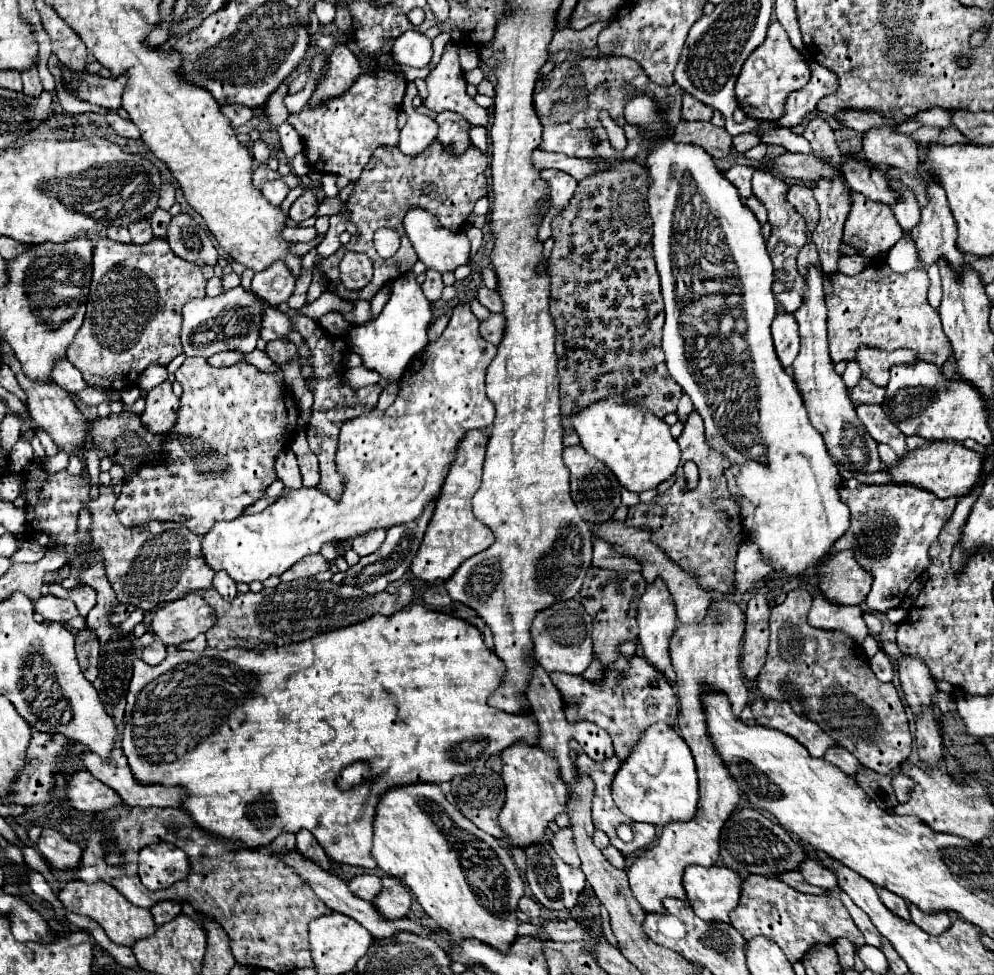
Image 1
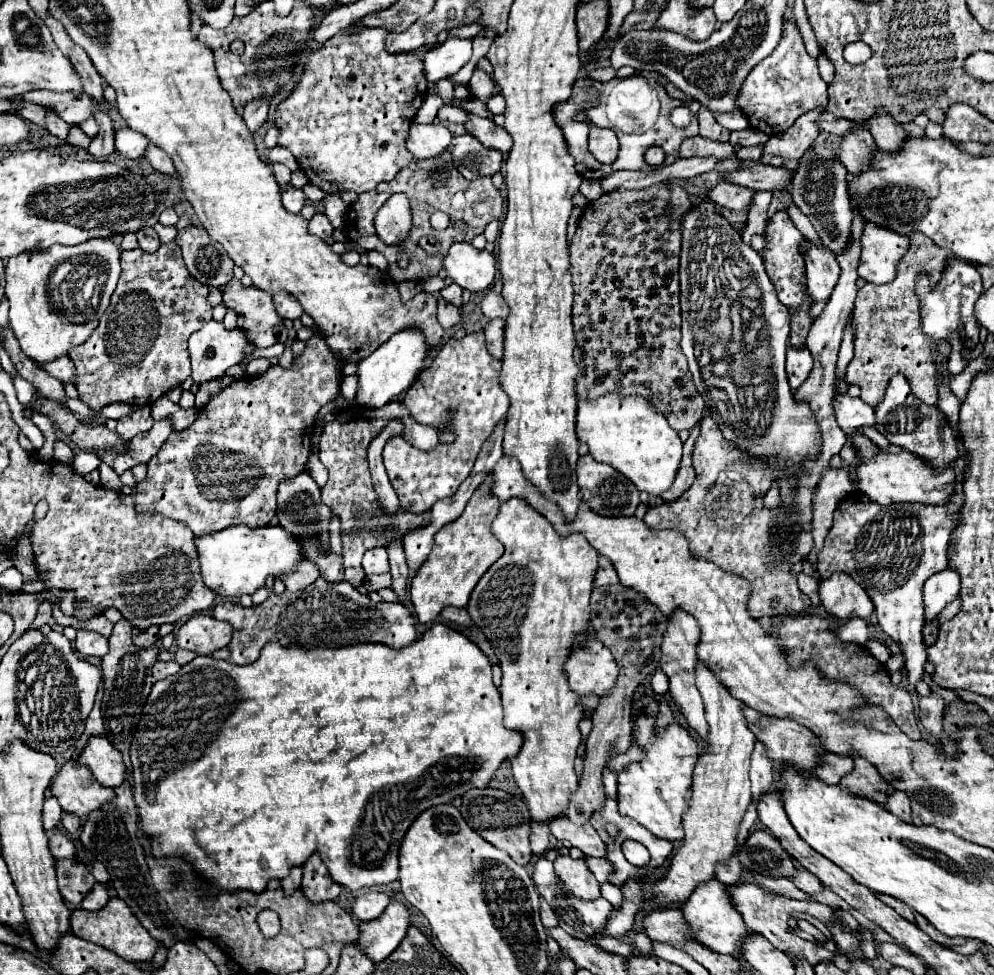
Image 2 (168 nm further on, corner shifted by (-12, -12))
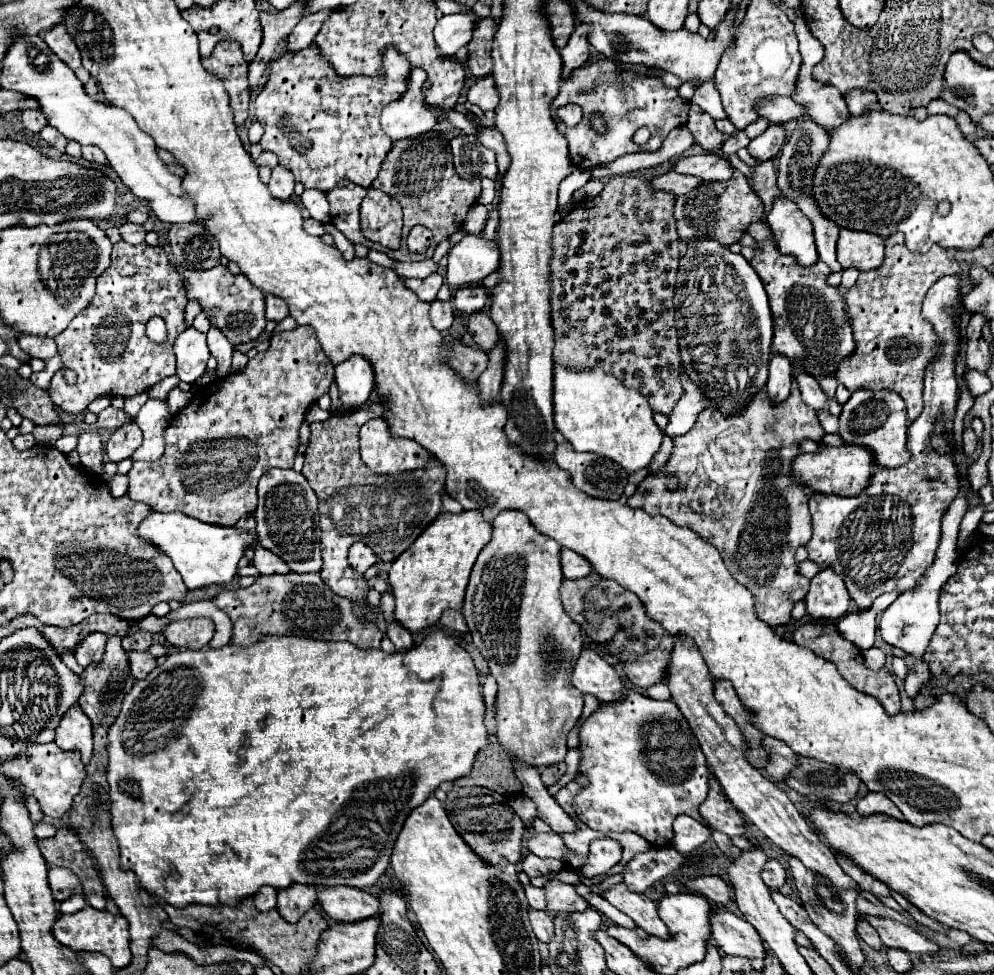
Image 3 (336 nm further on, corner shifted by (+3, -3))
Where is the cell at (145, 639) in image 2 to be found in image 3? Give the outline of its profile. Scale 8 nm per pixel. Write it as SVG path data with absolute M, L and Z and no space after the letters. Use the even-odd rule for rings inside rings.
M136 629L122 639L122 647L126 651L148 651L152 647L152 635L144 629Z

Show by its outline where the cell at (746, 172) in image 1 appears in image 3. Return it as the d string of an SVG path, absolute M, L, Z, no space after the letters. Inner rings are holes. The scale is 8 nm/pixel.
M670 171L670 173L664 173L664 175L660 175L660 177L654 177L654 179L652 179L652 187L658 189L658 191L672 193L674 197L680 197L680 195L690 193L694 187L698 187L700 181L702 181L702 179L698 179L698 177L678 175L678 173Z

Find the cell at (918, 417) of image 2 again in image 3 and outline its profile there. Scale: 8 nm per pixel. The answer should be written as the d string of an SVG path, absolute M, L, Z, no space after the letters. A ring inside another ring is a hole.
M856 391L848 399L848 403L842 407L840 413L840 429L836 431L844 445L868 445L872 453L876 453L876 465L880 467L900 467L910 461L908 449L906 449L906 407L900 395L894 391Z

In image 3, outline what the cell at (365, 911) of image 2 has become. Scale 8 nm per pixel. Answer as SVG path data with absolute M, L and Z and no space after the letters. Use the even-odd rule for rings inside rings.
M330 887L318 891L322 911L338 923L358 923L378 913L380 901L356 887Z

